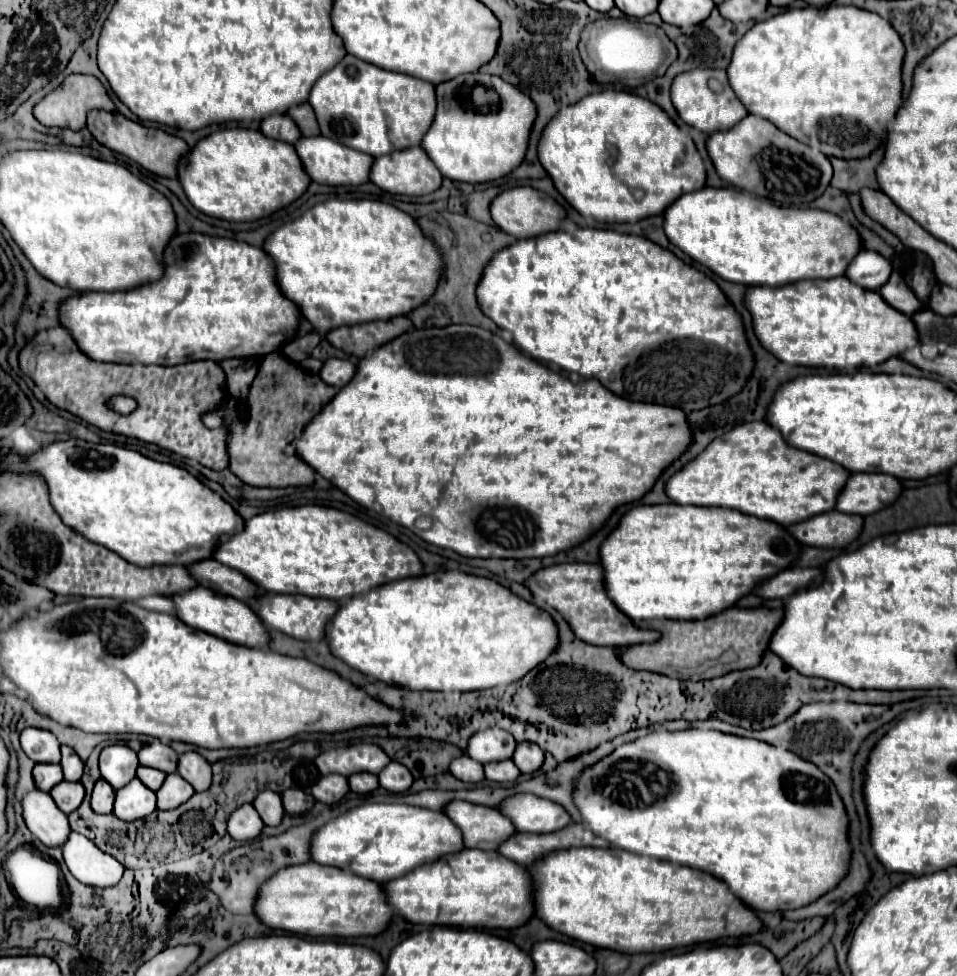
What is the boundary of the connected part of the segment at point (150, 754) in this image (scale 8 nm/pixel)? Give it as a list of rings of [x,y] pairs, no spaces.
[[[153,740],[151,744],[139,750],[141,766],[157,768],[157,770],[163,770],[165,774],[177,772],[177,760],[179,760],[179,754],[171,746],[161,744],[159,740]]]

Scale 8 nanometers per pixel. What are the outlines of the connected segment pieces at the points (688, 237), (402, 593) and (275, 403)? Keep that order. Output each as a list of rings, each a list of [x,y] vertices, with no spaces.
[[[709,186],[683,194],[665,210],[665,234],[723,280],[745,286],[837,278],[863,248],[859,232],[837,214],[819,208],[781,208],[749,192]]]
[[[449,570],[389,582],[345,600],[329,622],[327,642],[335,656],[385,684],[407,686],[409,690],[469,692],[521,680],[557,650],[559,634],[549,612],[519,598],[509,588],[491,578]]]
[[[267,354],[261,360],[259,374],[251,388],[251,398],[247,402],[249,422],[241,424],[237,420],[233,398],[227,398],[219,412],[207,414],[203,420],[209,428],[217,428],[219,424],[233,426],[233,438],[229,440],[229,470],[237,474],[245,484],[267,488],[309,486],[315,482],[315,470],[291,448],[283,448],[281,438],[283,442],[293,442],[311,422],[311,418],[315,418],[335,394],[337,390],[325,384],[319,374],[307,374],[303,368],[293,366],[293,362],[285,362],[281,354]]]

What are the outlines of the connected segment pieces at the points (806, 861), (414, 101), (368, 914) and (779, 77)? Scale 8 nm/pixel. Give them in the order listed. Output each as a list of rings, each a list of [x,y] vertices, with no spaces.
[[[683,730],[683,732],[651,732],[645,738],[639,738],[631,744],[619,746],[613,754],[591,766],[581,774],[577,780],[575,790],[575,802],[577,808],[583,814],[583,822],[601,838],[609,840],[613,846],[623,848],[633,854],[651,856],[659,860],[667,860],[673,864],[705,870],[721,880],[725,880],[733,894],[737,894],[747,906],[759,910],[759,912],[783,912],[783,910],[795,910],[801,906],[807,906],[809,902],[815,902],[829,890],[833,890],[847,874],[851,864],[851,844],[849,844],[849,818],[843,806],[843,800],[835,788],[833,782],[811,762],[799,758],[797,754],[777,748],[753,738],[741,738],[741,736],[729,736],[723,732],[713,730]]]
[[[347,54],[347,58],[315,82],[309,104],[317,114],[323,136],[377,158],[421,144],[435,118],[437,96],[435,86],[425,80],[389,72]]]
[[[317,862],[289,866],[269,878],[259,890],[255,912],[269,928],[313,938],[377,936],[393,920],[393,910],[389,908],[379,882],[357,876],[351,870],[339,870]]]
[[[806,6],[784,10],[755,24],[737,42],[727,74],[737,98],[751,114],[773,122],[785,134],[821,150],[825,156],[853,160],[867,158],[887,140],[889,124],[903,104],[903,58],[901,36],[879,14],[855,6]]]

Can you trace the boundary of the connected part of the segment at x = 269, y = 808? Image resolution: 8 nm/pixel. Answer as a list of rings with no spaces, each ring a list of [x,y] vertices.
[[[265,790],[255,798],[253,806],[267,826],[279,826],[281,824],[285,810],[283,810],[279,794],[273,794],[271,790]]]

